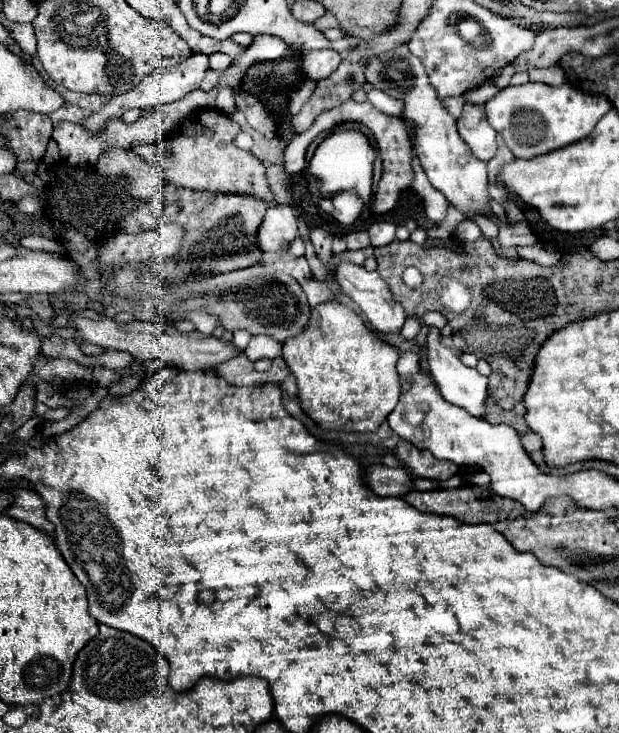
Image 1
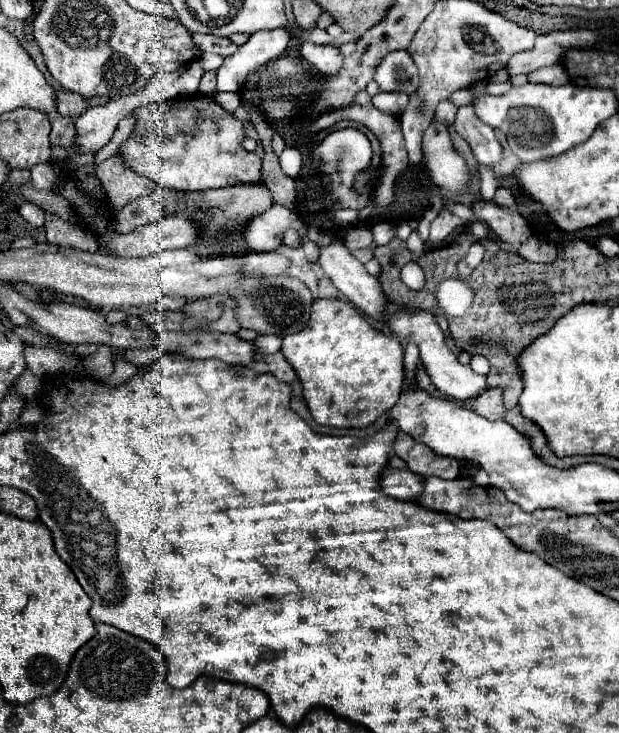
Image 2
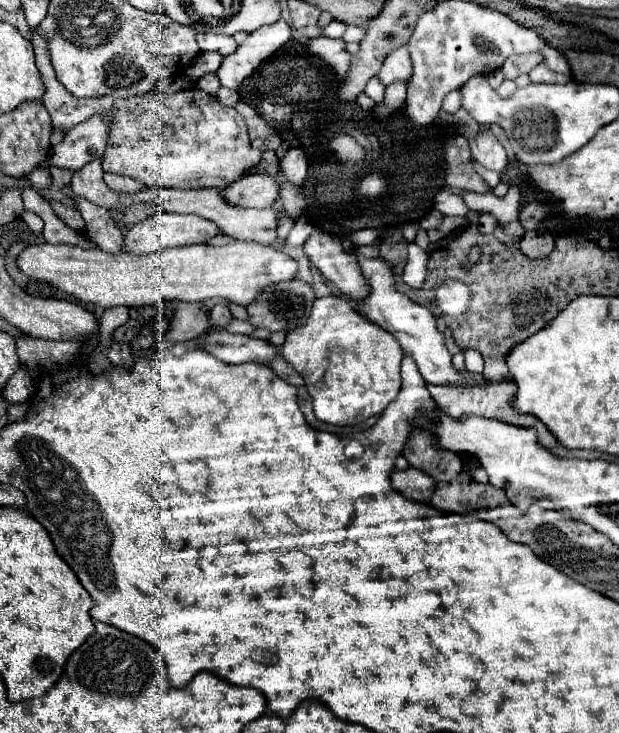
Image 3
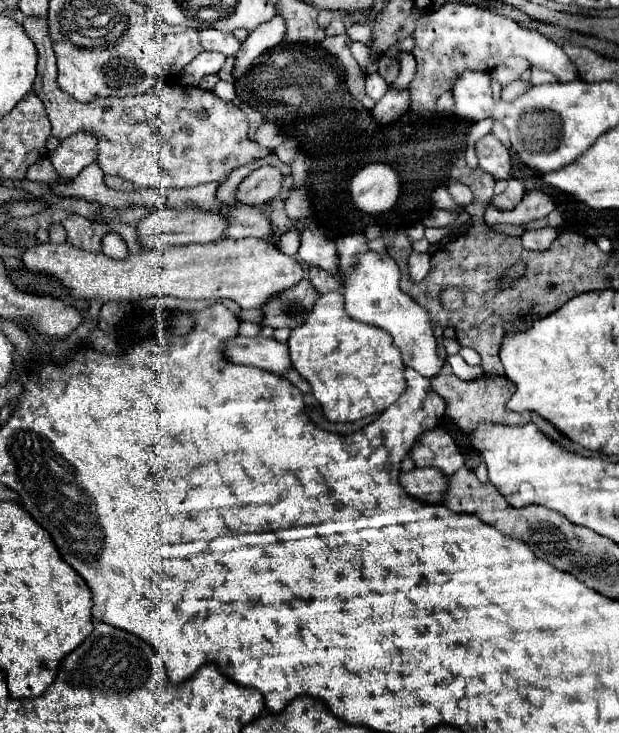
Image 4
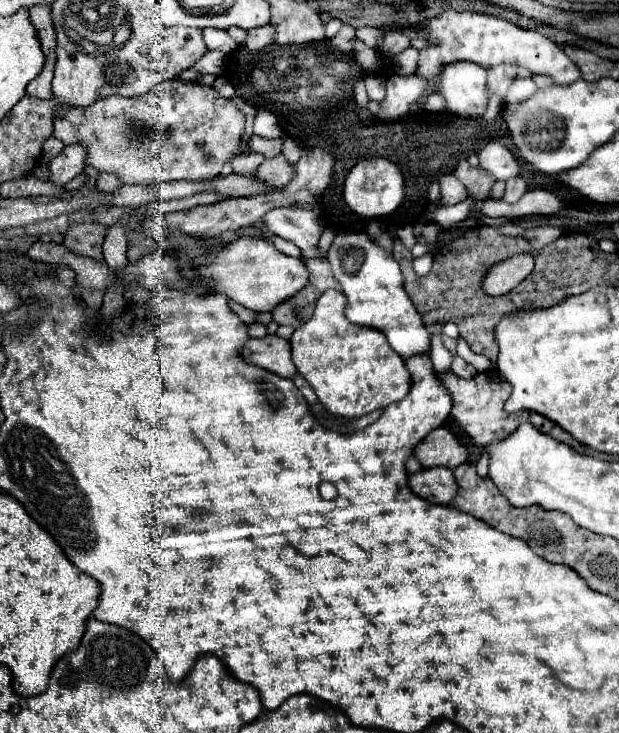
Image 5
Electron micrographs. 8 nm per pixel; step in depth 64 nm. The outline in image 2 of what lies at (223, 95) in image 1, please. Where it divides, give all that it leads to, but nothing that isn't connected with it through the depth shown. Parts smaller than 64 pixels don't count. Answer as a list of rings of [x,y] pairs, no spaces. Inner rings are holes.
[[[220,92],[220,94],[216,96],[216,102],[218,102],[220,106],[224,106],[224,110],[234,112],[234,110],[240,106],[240,96],[234,94],[234,92]]]

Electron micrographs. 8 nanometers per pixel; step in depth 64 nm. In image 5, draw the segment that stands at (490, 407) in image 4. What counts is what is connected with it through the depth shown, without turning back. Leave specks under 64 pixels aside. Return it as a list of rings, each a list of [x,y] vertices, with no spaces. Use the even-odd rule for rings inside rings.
[[[446,370],[438,374],[438,380],[444,384],[444,388],[452,396],[452,410],[450,416],[456,418],[456,422],[464,428],[464,432],[478,444],[478,446],[488,446],[490,442],[496,442],[504,438],[506,434],[514,432],[516,426],[520,426],[520,414],[510,414],[506,416],[504,410],[504,396],[508,396],[508,382],[502,378],[500,372],[490,370],[476,374],[470,380],[458,378],[454,372]]]

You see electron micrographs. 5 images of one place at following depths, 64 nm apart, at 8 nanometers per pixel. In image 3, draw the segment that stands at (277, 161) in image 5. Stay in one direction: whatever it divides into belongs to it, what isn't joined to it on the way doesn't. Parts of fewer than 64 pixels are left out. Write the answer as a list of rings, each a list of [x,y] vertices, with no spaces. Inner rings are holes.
[[[248,174],[218,190],[228,204],[242,208],[270,208],[278,198],[278,184],[270,174]]]

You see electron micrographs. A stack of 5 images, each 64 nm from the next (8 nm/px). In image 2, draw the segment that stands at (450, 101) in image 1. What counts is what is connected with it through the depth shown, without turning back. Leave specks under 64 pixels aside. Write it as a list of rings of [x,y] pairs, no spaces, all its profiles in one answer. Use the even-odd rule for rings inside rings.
[[[444,100],[444,102],[440,102],[440,106],[436,108],[436,116],[442,120],[442,122],[454,122],[454,118],[456,118],[456,110],[458,110],[458,106],[454,104],[454,102],[450,102],[450,100]]]

